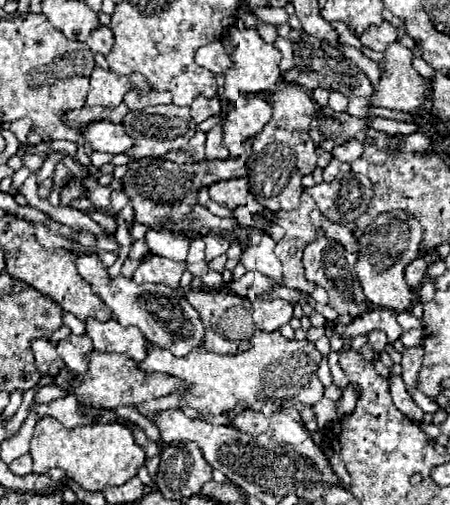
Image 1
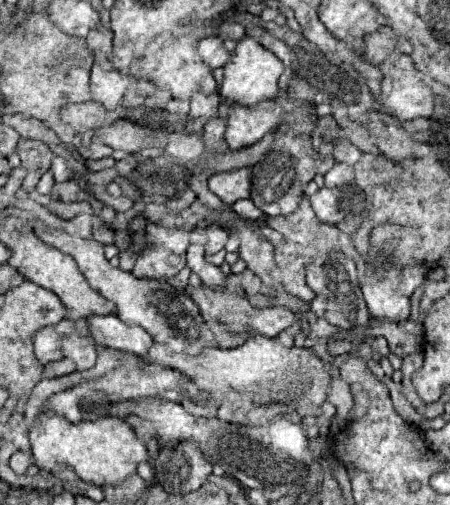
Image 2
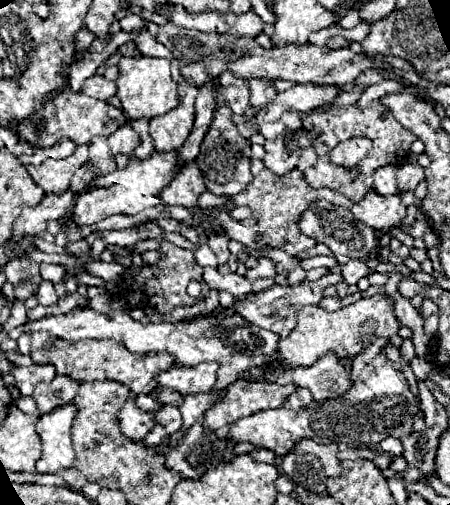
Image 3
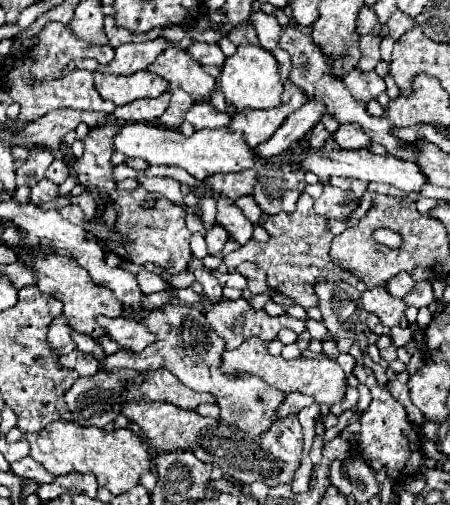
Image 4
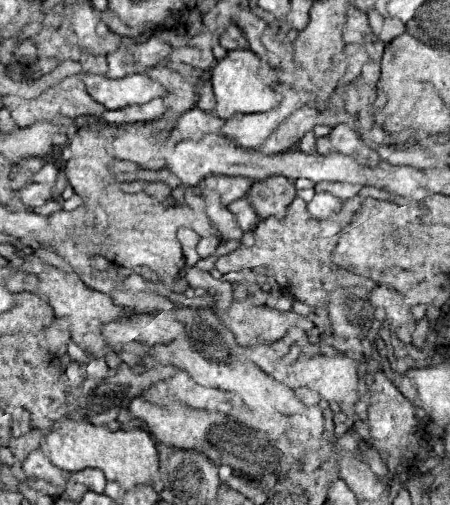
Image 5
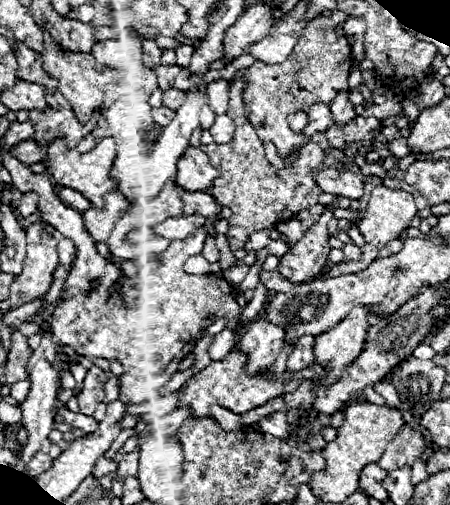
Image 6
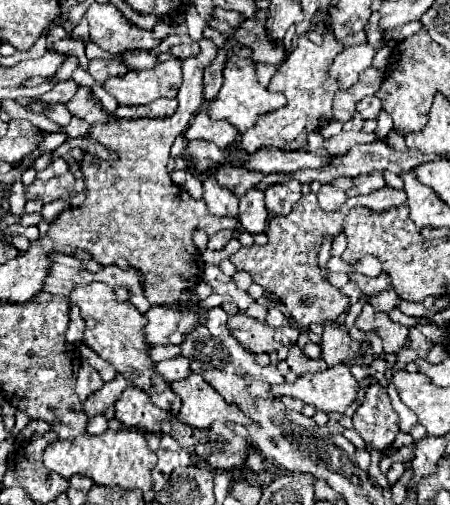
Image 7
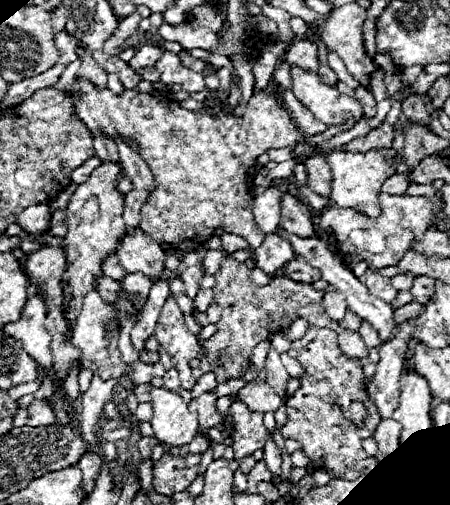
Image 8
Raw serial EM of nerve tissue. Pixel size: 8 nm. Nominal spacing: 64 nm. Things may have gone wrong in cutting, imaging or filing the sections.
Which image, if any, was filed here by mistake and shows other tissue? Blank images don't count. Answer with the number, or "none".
none

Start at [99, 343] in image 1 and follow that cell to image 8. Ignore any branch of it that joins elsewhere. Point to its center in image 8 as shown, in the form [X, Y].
[136, 252]

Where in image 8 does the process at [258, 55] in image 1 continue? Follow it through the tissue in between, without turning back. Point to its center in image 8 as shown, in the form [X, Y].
[358, 178]

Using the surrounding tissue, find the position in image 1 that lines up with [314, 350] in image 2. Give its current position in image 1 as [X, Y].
[314, 344]

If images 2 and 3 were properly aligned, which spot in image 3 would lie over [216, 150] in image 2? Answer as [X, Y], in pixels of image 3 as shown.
[154, 167]

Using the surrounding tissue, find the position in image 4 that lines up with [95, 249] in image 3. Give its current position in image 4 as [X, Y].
[109, 175]

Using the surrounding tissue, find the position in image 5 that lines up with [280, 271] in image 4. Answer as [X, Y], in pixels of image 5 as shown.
[289, 267]

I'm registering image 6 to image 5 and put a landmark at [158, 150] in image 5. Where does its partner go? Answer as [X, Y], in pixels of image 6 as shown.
[105, 264]

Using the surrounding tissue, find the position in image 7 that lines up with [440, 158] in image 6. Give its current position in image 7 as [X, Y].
[398, 409]

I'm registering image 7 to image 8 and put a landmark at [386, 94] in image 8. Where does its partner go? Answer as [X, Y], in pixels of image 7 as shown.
[187, 30]

